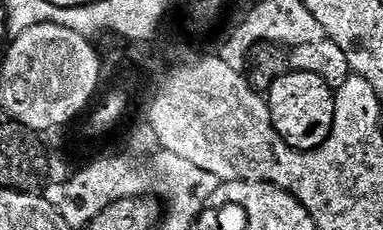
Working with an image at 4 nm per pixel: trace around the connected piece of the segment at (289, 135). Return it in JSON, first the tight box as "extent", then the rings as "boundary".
{"extent":[265,70,335,151],"boundary":[[[288,70],[287,74],[273,81],[265,98],[275,131],[294,151],[315,151],[329,137],[335,123],[335,97],[333,88],[321,77]]]}

